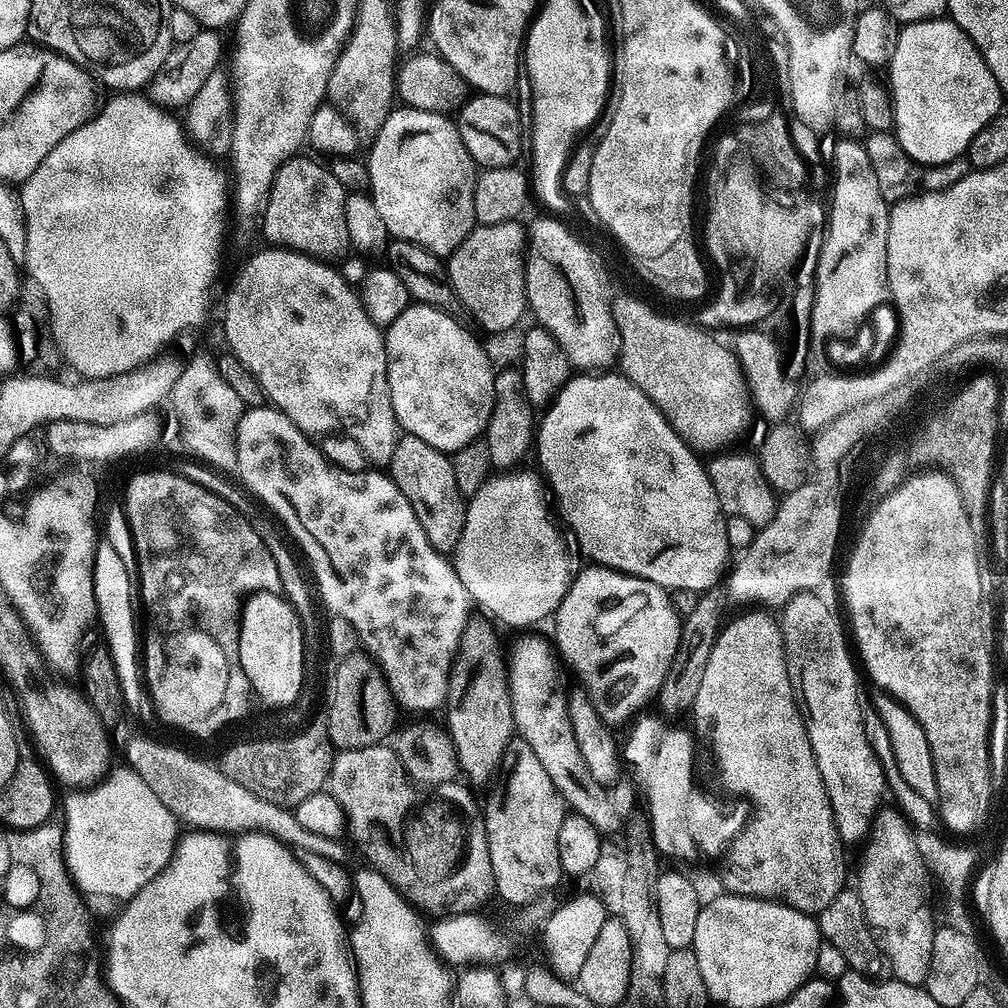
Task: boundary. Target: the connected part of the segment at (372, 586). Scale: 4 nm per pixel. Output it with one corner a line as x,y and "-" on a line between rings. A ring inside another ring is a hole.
249,407
242,412
237,424
239,478
244,479
248,488
260,487
268,496
280,495
316,543
313,545
331,556
344,577
344,584
348,584
348,592
352,592
352,608
348,608
348,616
356,620
353,628
360,636
363,651
378,665
397,705
408,712
443,709
449,703
453,669
461,654
462,634
473,615
473,600
449,557
434,550
430,538
426,538
418,514
414,514
410,502
406,502
406,494
398,490
391,476
380,470
351,472
348,468
335,468
308,440
311,440
309,433
290,422
290,418
277,408

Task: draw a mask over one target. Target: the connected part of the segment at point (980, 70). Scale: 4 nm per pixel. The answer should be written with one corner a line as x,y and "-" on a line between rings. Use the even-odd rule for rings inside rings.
950,18
903,25
886,72
894,135
917,165
943,166
959,161
974,142
974,134
1001,115
1002,93
990,66
972,39

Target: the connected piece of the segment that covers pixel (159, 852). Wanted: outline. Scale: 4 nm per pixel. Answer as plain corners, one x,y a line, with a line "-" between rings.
121,766
122,768
113,767
111,771
104,776
99,782
83,789
72,790
67,794
68,797
63,797
62,808
64,804
64,816
62,815
62,823
64,825
64,863
68,870
68,875
71,876
71,881
77,889
85,897
88,896
105,896
108,900
120,900
119,902
127,902
133,896
138,895
153,879
164,872
166,868
173,862
174,853
178,848
178,841
176,842
176,827
178,821
176,815
166,806
162,806
160,799
142,782
142,778
138,776
128,766

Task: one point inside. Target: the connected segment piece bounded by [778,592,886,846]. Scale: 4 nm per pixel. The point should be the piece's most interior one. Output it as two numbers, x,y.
822,673

